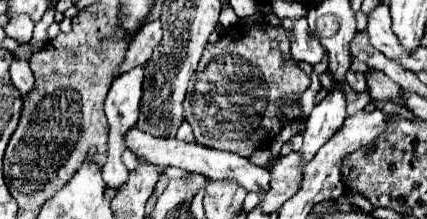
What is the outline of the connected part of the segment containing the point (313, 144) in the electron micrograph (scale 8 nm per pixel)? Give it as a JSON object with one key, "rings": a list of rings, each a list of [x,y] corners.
{"rings":[[[335,85],[335,89],[329,91],[327,97],[319,105],[315,105],[311,115],[307,117],[307,129],[303,133],[303,145],[299,149],[301,167],[305,167],[309,159],[313,159],[317,147],[321,147],[321,143],[325,143],[325,139],[329,139],[329,135],[333,135],[333,131],[341,127],[345,117],[345,95],[341,87]]]}

